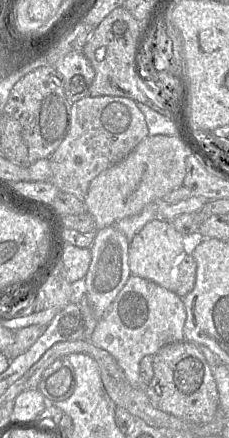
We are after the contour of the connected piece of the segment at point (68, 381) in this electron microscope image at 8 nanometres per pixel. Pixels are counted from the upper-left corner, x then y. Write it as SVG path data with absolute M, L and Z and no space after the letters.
M68 356L57 358L44 372L39 391L50 402L68 399L76 386L76 375Z

